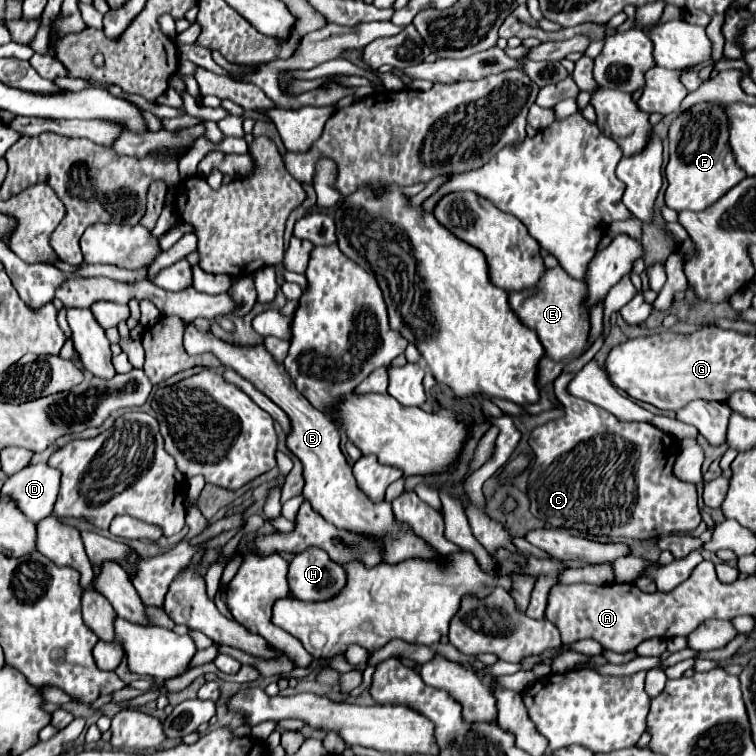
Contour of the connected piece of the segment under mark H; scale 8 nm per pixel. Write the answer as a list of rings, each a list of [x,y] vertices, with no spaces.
[[[310,547],[290,561],[288,585],[290,595],[296,599],[326,601],[334,597],[344,583],[344,569],[318,547]]]

